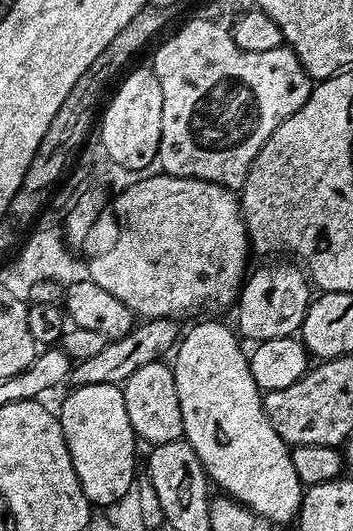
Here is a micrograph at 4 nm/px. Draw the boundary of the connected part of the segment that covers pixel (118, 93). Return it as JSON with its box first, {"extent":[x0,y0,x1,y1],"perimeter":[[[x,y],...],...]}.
{"extent":[101,68,163,169],"perimeter":[[[152,68],[133,69],[121,81],[121,86],[113,93],[113,98],[109,101],[109,106],[105,109],[105,114],[101,117],[101,145],[105,148],[105,153],[121,169],[145,169],[149,164],[157,161],[157,152],[159,151],[159,135],[163,131],[163,90],[159,88],[159,79],[153,74]]]}

